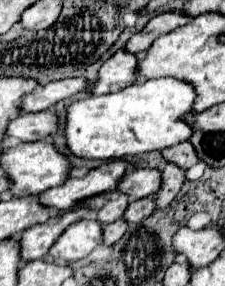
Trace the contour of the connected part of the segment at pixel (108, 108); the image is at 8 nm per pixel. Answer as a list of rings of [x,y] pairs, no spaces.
[[[156,78],[142,84],[126,86],[124,90],[102,94],[102,96],[88,96],[78,102],[72,102],[66,108],[66,128],[64,138],[68,150],[78,158],[88,160],[120,160],[124,156],[138,156],[144,152],[164,150],[168,146],[176,146],[192,136],[192,128],[180,122],[180,118],[188,112],[192,112],[192,102],[196,98],[196,92],[186,82],[180,82],[176,78]]]

